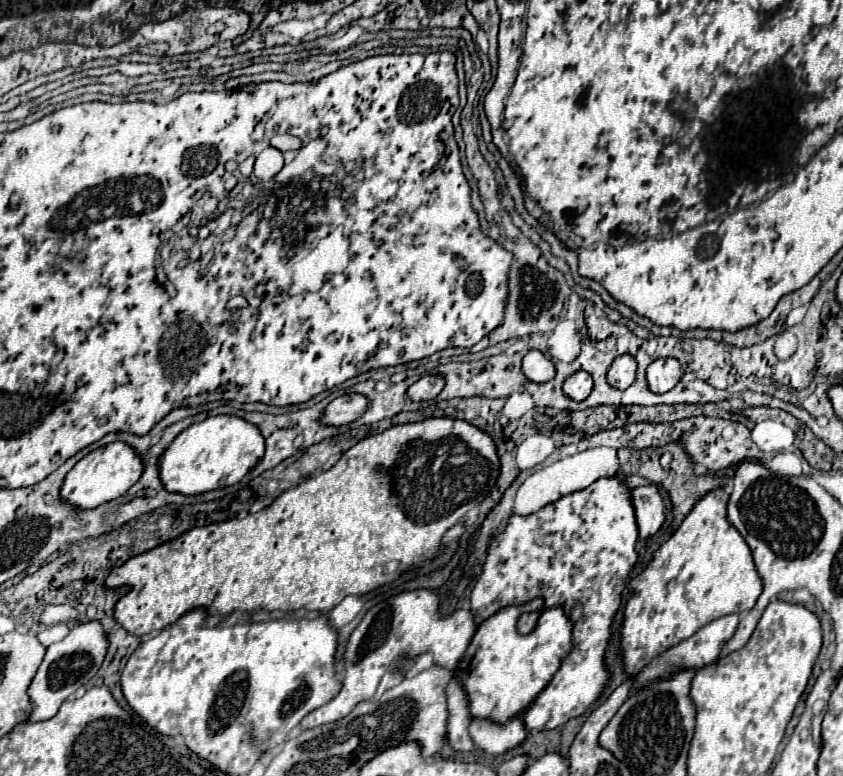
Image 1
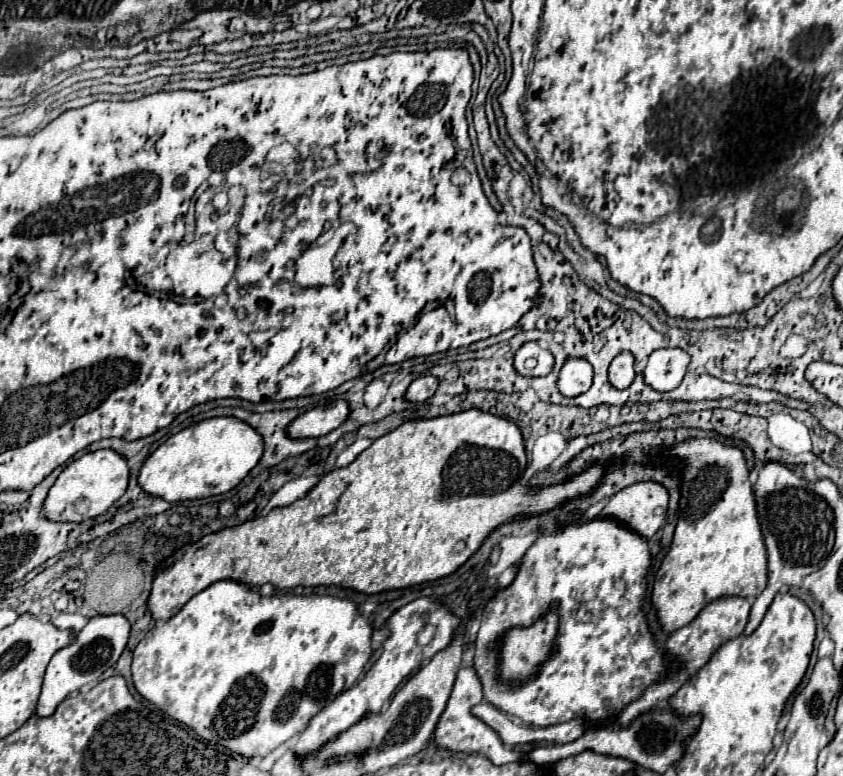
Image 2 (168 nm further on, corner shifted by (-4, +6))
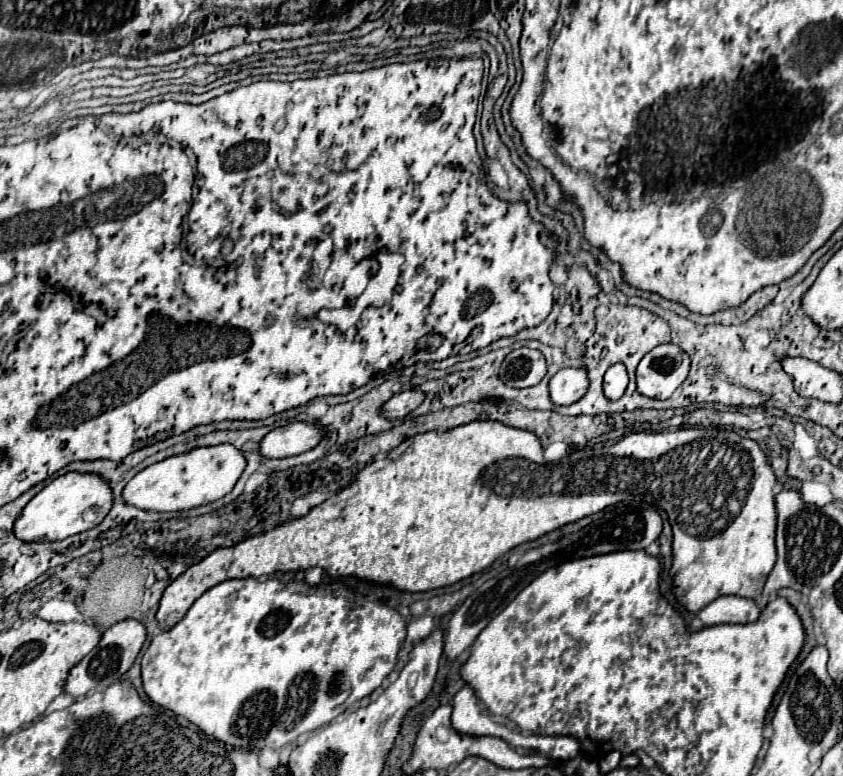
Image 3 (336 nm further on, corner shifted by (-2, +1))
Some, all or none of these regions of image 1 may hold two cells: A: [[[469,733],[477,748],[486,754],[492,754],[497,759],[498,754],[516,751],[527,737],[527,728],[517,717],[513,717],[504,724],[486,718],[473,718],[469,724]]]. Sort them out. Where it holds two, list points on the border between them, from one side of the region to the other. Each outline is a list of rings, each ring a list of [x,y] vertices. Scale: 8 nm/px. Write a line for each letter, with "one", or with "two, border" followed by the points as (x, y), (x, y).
A: one

